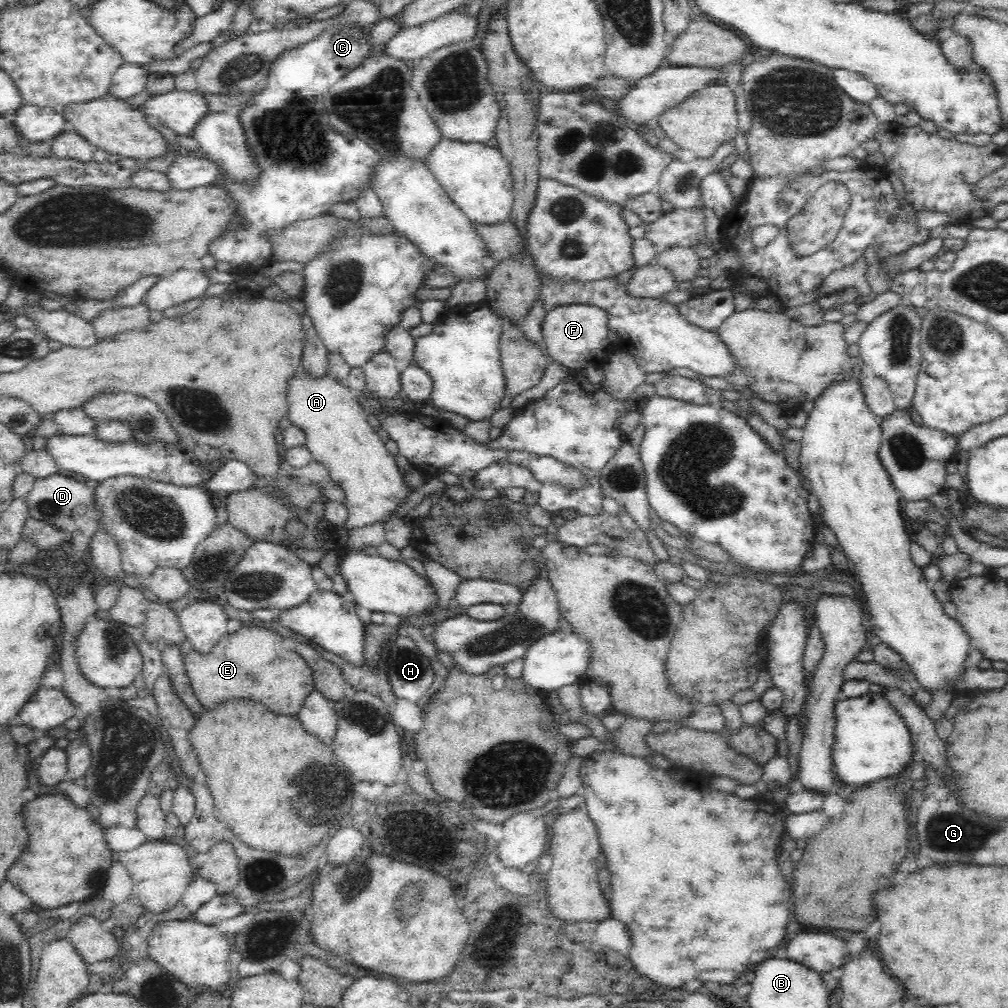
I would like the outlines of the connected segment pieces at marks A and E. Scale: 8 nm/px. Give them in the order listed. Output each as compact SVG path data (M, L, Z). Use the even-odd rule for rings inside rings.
M302 370L298 372L294 377L291 377L287 384L287 404L289 407L287 413L287 419L289 420L292 426L298 427L304 431L305 434L305 444L304 446L310 451L312 455L312 461L318 462L322 464L329 473L330 481L335 484L339 484L343 491L346 494L346 520L344 520L341 526L336 526L335 528L344 528L344 530L349 531L351 528L360 528L363 526L368 526L368 524L374 524L374 522L386 522L386 520L390 520L394 517L394 510L398 508L398 505L401 502L406 500L406 496L408 496L408 487L404 485L403 475L400 474L400 470L395 462L395 459L388 453L386 447L384 447L384 442L379 437L379 434L375 431L375 424L370 419L370 415L367 414L367 404L363 400L355 400L353 398L355 393L346 386L345 382L340 382L337 379L334 379L332 376L322 376L322 377L314 377L314 375L310 375L308 371Z
M244 623L243 626L238 630L238 632L233 634L226 633L222 635L222 638L218 640L218 642L212 647L212 650L208 652L208 654L200 655L200 653L192 650L184 657L184 669L186 669L186 675L188 675L188 679L190 679L190 686L192 687L192 691L194 691L194 695L196 695L196 699L198 699L198 703L202 705L206 711L212 710L214 707L217 707L219 704L226 702L226 700L232 699L248 699L254 700L256 702L262 702L262 704L267 707L270 712L284 714L284 715L296 715L299 708L304 704L304 699L310 692L314 691L314 683L312 677L312 671L308 663L296 651L285 650L282 647L283 638L280 635L274 633L272 628L268 625L264 625L260 627L260 625L256 626L256 623Z

